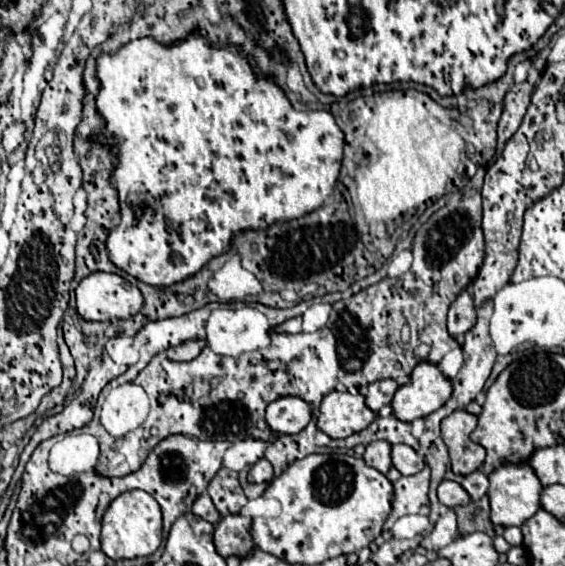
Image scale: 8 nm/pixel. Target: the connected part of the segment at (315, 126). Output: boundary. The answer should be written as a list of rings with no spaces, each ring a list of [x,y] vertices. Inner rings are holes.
[[[191,35],[187,41],[165,47],[149,37],[137,39],[121,47],[115,55],[101,55],[97,59],[97,71],[101,81],[101,91],[97,95],[97,111],[107,121],[105,129],[97,139],[101,141],[105,135],[117,135],[117,139],[131,141],[131,149],[125,149],[125,155],[121,155],[121,165],[113,175],[113,183],[119,189],[119,201],[121,201],[121,223],[117,229],[109,233],[107,249],[111,261],[133,275],[135,279],[147,283],[147,285],[173,285],[177,281],[183,281],[191,275],[195,275],[209,259],[229,249],[231,237],[237,231],[243,229],[267,229],[273,223],[289,221],[303,217],[315,209],[319,209],[325,199],[333,193],[341,161],[343,161],[343,131],[335,123],[333,115],[327,111],[295,111],[295,107],[289,103],[285,93],[275,85],[271,79],[257,79],[255,71],[249,65],[249,59],[243,57],[237,47],[221,45],[211,47],[203,37]],[[129,195],[137,195],[139,203],[129,201]]]

